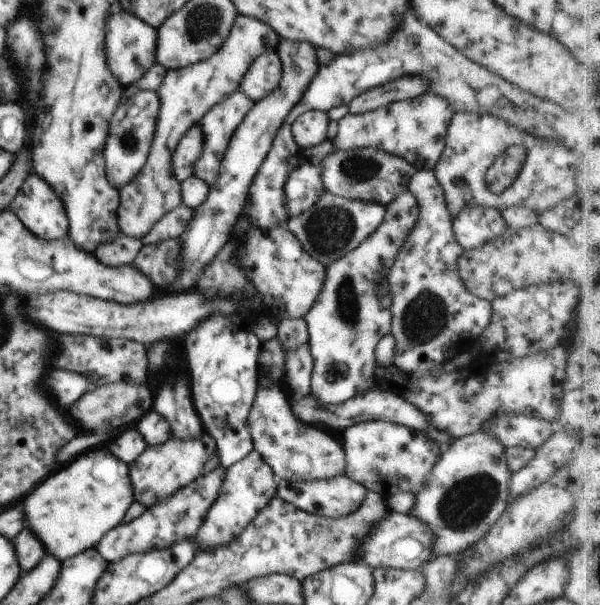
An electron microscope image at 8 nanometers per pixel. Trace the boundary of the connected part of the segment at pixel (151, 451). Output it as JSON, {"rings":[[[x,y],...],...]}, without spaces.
{"rings":[[[209,434],[192,440],[180,440],[175,437],[160,446],[147,446],[141,453],[137,463],[129,464],[129,475],[133,483],[134,501],[142,503],[146,509],[163,502],[176,494],[182,487],[189,485],[194,479],[213,471],[220,466],[217,457],[216,441]]]}

